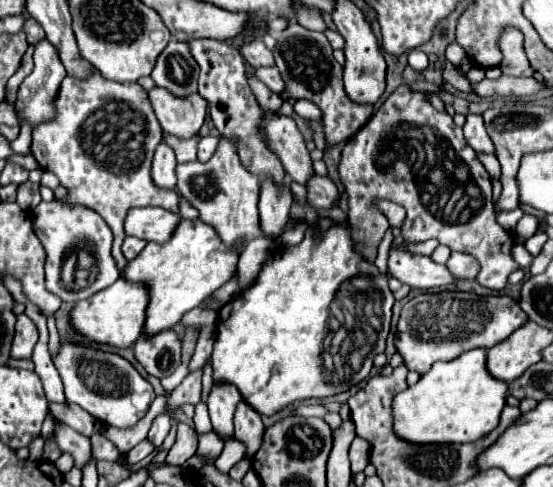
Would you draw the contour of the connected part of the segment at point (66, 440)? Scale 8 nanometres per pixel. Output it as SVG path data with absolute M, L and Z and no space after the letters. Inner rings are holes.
M58 425L54 427L54 437L58 443L58 449L62 453L70 453L76 461L78 467L82 467L90 457L92 457L92 449L90 449L90 439L80 435L78 431L70 429L68 425Z

